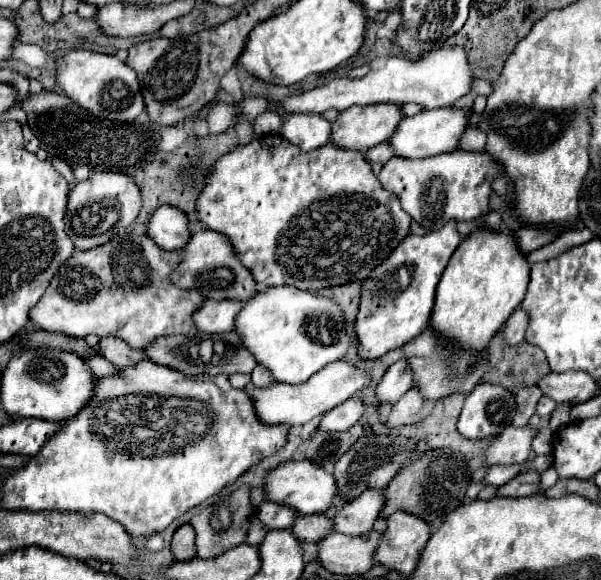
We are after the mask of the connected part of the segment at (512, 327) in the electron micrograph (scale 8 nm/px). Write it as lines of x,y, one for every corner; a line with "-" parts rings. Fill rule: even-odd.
516,310
504,324
504,336
506,336
506,342
510,346
516,346
524,340
524,334
526,334
526,328
528,328
528,312
524,310

